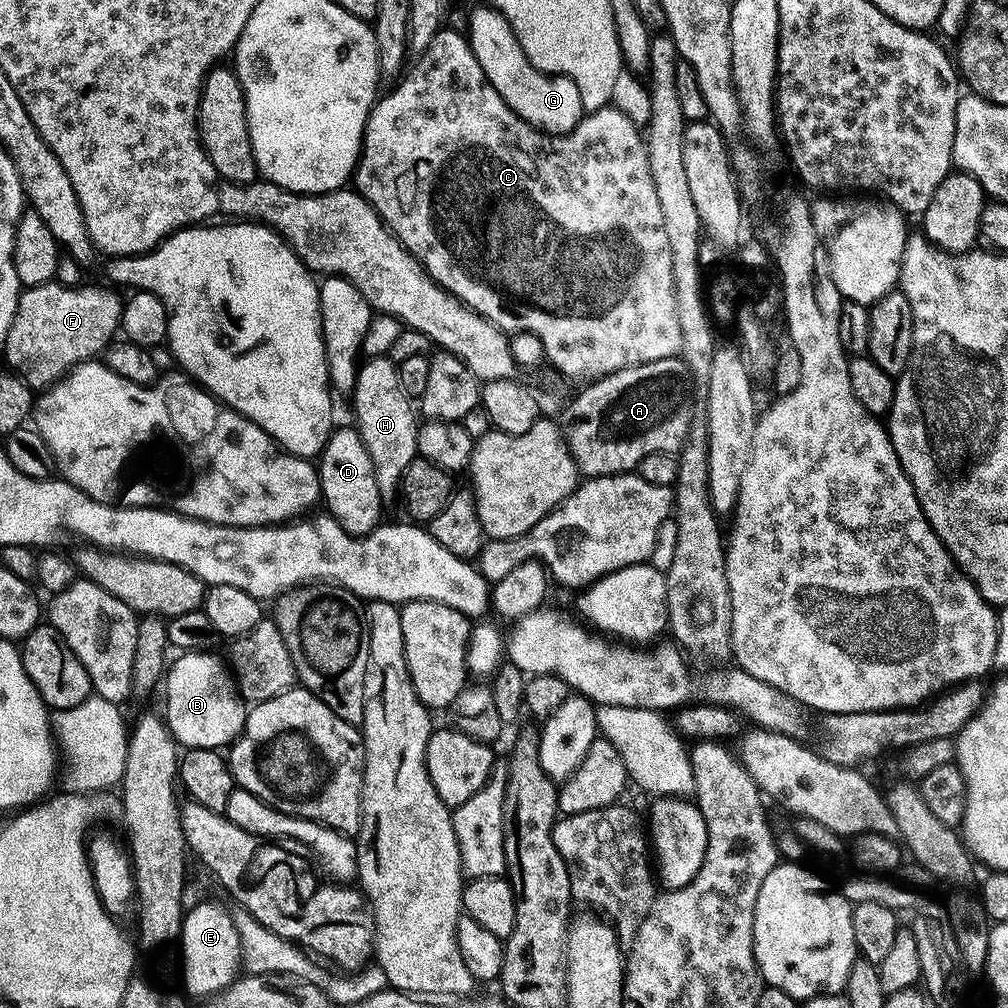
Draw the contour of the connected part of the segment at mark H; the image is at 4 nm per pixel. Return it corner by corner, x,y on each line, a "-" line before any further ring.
387,355
380,356
363,365
360,377
356,379
356,423
361,440
373,459
374,474
377,476
378,490
383,499
390,502
398,496
404,483
406,470
418,459
418,434
416,424
417,409
413,401
402,390
400,370

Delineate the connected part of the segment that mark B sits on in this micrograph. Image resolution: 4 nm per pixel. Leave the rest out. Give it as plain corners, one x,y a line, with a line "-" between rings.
208,650
185,651
167,669
166,685
168,684
168,712
166,711
166,723
172,732
177,745
185,749
211,748
224,750
236,743
244,732
250,711
249,705
242,699
229,665
224,664
216,656
211,656

